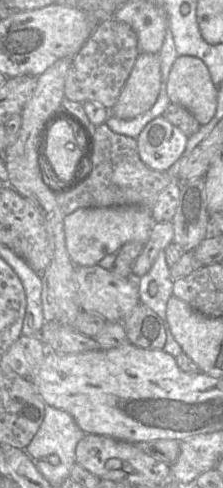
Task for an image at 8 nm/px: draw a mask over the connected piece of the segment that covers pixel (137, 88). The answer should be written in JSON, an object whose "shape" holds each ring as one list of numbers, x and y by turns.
{"shape":[[140,53,110,115,130,120,150,110,161,88,159,53]]}

